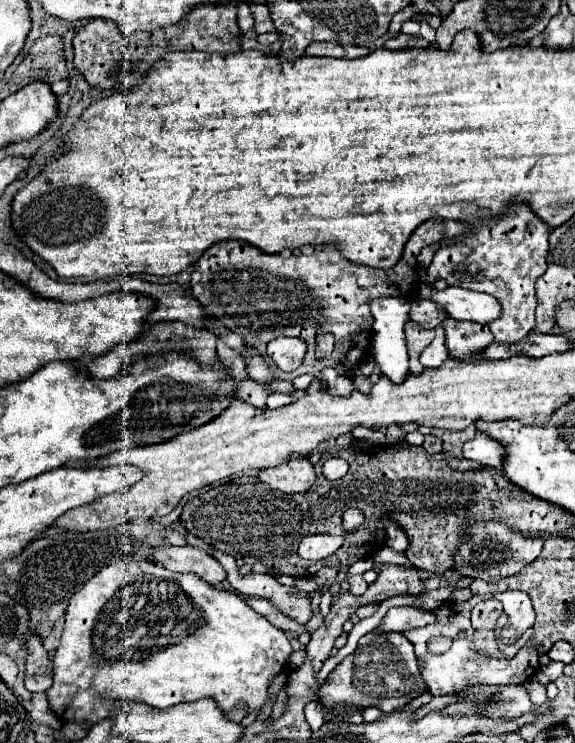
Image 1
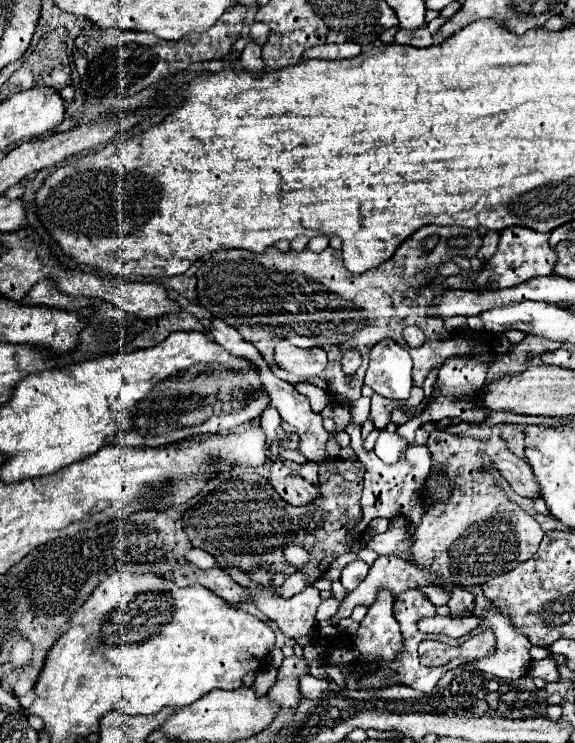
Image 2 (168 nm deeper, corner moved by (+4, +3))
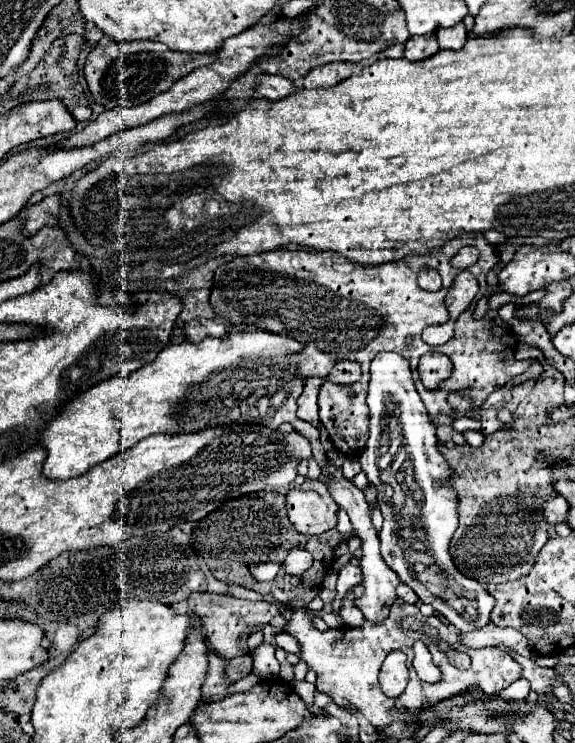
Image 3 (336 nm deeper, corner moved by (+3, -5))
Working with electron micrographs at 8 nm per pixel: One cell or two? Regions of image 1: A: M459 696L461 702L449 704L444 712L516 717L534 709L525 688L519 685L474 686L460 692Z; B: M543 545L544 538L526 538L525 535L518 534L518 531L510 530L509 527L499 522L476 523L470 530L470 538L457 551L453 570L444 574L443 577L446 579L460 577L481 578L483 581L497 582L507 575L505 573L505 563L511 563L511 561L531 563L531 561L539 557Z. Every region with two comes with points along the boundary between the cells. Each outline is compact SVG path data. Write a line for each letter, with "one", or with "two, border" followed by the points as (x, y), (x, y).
A: one
B: one

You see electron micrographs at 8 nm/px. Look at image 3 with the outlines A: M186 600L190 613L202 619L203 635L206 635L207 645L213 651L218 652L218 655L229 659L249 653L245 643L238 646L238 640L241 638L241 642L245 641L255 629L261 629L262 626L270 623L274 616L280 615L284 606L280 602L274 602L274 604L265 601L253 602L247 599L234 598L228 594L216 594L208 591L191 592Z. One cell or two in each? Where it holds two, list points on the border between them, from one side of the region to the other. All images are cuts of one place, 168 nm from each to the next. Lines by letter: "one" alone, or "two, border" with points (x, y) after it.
A: one

